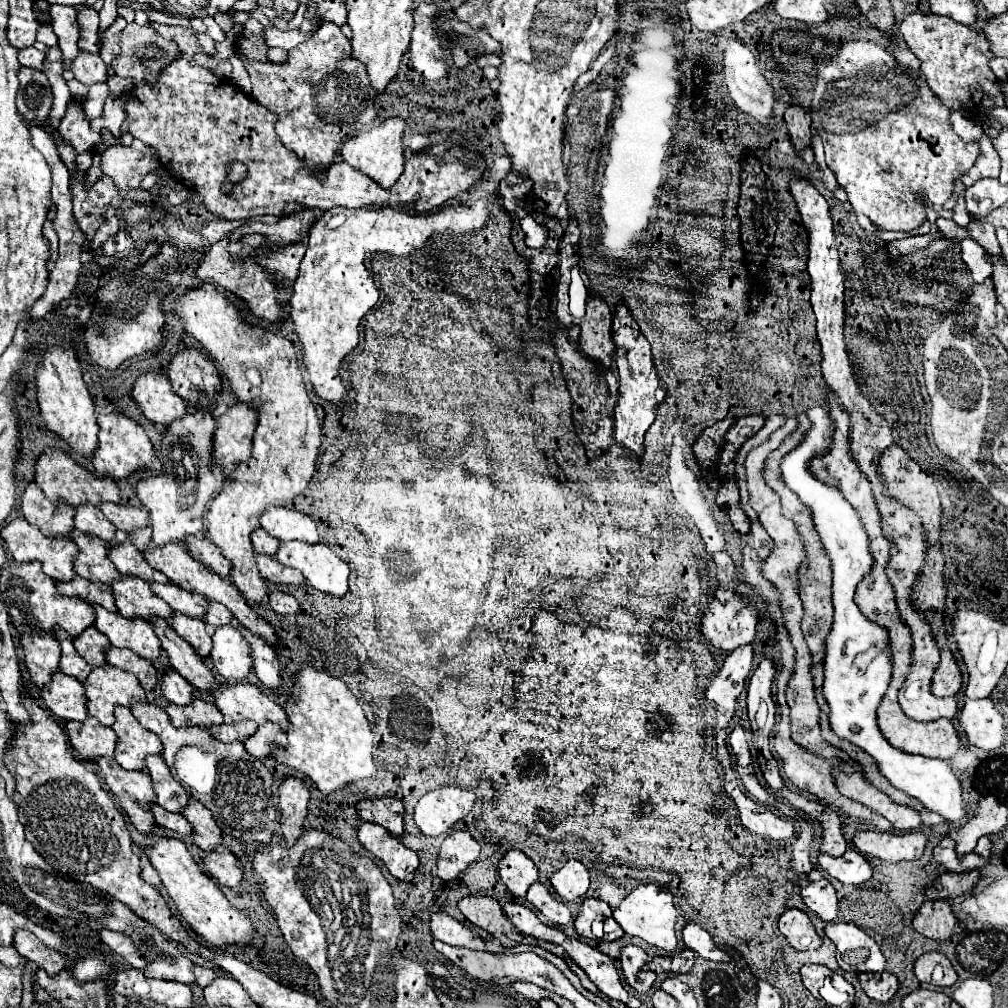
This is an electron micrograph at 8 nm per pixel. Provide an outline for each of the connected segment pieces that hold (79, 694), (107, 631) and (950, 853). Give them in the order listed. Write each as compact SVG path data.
M56 673L52 683L40 691L46 707L64 721L84 721L88 717L88 699L82 683L70 675Z
M94 607L96 611L96 629L106 635L112 643L112 647L122 647L122 649L130 649L134 651L138 657L146 659L146 661L156 661L160 657L160 639L156 637L154 629L150 623L142 623L142 619L124 619L122 615L112 615L108 611L104 611L104 607Z
M942 839L936 847L934 847L934 859L936 863L940 863L944 869L954 871L954 873L962 873L962 871L970 871L976 867L982 867L986 863L986 855L976 855L976 853L968 853L964 857L958 857L954 851L954 843L952 839Z

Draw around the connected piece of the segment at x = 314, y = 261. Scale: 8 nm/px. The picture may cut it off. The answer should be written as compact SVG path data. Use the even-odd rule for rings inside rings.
M494 197L480 199L472 207L446 207L434 215L412 215L402 209L348 209L332 207L310 227L310 243L300 263L300 273L290 299L290 319L294 331L302 343L302 363L308 371L308 379L316 397L342 409L348 401L348 389L340 377L342 359L358 345L360 319L376 305L380 291L374 287L374 279L368 273L364 259L366 253L396 253L408 255L422 249L432 231L450 231L456 235L468 235L480 229L494 205ZM360 271L360 281L354 277Z

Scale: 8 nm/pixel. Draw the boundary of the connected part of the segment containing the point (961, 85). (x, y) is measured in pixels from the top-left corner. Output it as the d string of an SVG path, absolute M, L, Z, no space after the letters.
M912 13L900 23L900 33L904 41L908 43L910 51L922 61L922 73L930 85L930 89L938 95L938 99L948 107L948 109L966 109L970 115L976 115L978 119L984 119L984 111L988 105L1004 105L1004 93L996 85L996 75L990 71L988 61L994 57L988 51L988 39L984 39L982 33L956 23L948 17L940 17L934 13Z

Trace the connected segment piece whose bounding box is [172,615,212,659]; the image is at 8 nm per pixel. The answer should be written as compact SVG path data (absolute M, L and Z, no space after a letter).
M176 615L176 619L172 619L172 629L196 651L200 659L206 659L210 655L212 639L206 633L206 623L202 619Z

